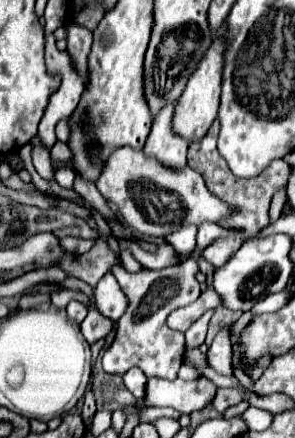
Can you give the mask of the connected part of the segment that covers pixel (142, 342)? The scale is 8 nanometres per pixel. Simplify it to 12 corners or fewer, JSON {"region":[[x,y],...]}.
{"region":[[196,260],[112,272],[130,298],[102,368],[174,380],[172,310],[200,296]]}

